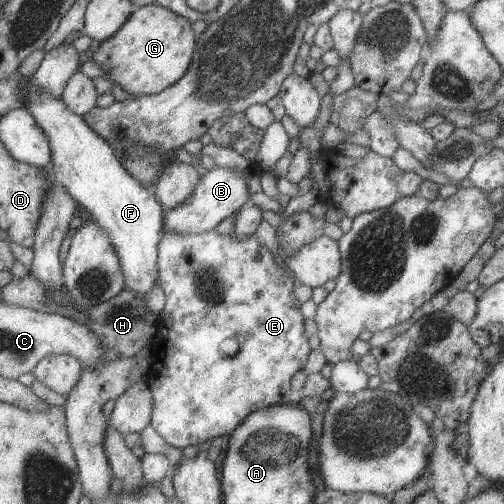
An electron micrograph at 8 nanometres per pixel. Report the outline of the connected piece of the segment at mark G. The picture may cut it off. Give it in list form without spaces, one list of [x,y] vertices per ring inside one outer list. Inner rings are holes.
[[[153,3],[137,8],[127,22],[111,34],[111,38],[99,43],[91,60],[108,74],[105,78],[120,86],[125,93],[153,95],[175,84],[185,74],[195,42],[195,32],[187,18]]]

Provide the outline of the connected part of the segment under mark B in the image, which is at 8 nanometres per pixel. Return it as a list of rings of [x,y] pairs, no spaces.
[[[214,166],[200,178],[195,190],[183,200],[183,204],[164,212],[164,232],[199,234],[213,230],[222,220],[248,206],[249,196],[250,193],[240,170]]]

